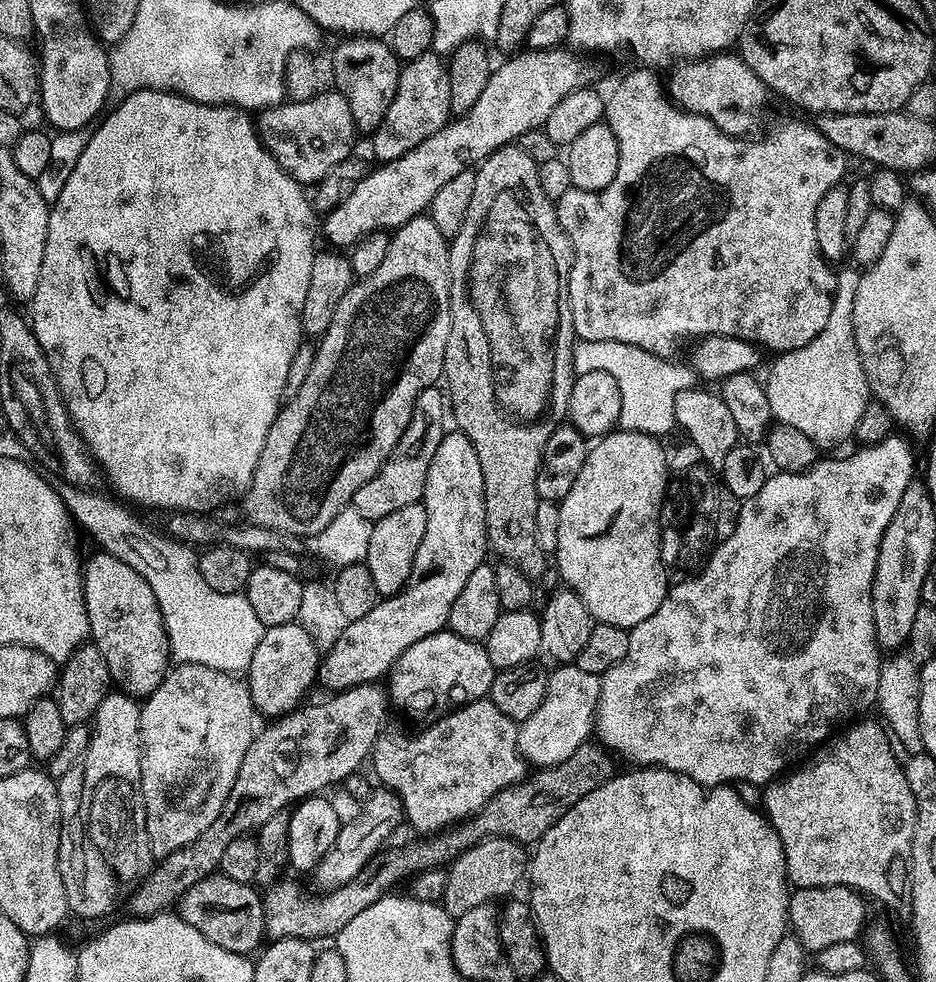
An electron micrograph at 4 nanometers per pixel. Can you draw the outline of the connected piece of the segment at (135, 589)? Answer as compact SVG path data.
M96 550L96 553L86 560L82 571L91 643L96 644L98 650L102 650L102 658L106 658L113 685L126 696L146 698L151 692L158 690L158 686L164 681L164 675L170 671L168 631L164 628L158 598L154 598L154 590L150 590L150 582L146 582L146 578L138 574L138 570L126 566L126 562L103 550Z

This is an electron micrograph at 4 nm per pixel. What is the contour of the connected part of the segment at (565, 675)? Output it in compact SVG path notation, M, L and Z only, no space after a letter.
M561 663L548 672L546 694L542 706L530 714L518 728L520 754L529 765L551 766L568 760L578 746L582 746L593 735L594 721L600 702L601 677L586 674L578 665Z

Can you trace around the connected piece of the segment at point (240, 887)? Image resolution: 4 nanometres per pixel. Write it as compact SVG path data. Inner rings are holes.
M223 874L207 876L202 878L202 882L194 882L194 886L180 897L178 914L194 926L198 934L210 938L214 946L222 946L222 950L236 952L239 956L248 956L261 947L260 939L266 936L264 902L261 893L256 893L254 888L251 883L243 884Z

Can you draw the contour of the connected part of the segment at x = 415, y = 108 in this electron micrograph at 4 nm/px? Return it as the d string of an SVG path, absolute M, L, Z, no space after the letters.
M434 51L422 54L401 67L394 102L390 102L390 110L386 110L382 122L371 133L372 152L380 162L402 158L426 137L442 130L451 116L448 65Z

